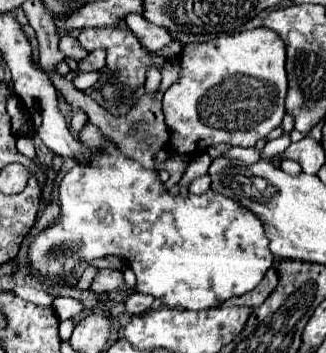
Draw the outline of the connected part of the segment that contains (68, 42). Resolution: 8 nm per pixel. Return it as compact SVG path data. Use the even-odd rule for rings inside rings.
M70 35L60 37L60 49L62 49L64 57L74 59L74 61L80 61L80 59L84 59L88 55L88 51L82 45L78 45L78 41L74 37L70 37Z

